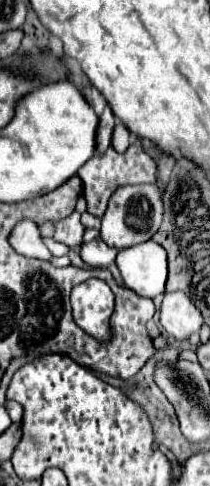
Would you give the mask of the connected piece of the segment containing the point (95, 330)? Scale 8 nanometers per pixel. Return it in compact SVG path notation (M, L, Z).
M91 278L75 286L71 292L71 306L75 324L79 324L81 330L100 341L111 338L111 312L115 308L115 296L103 280Z

